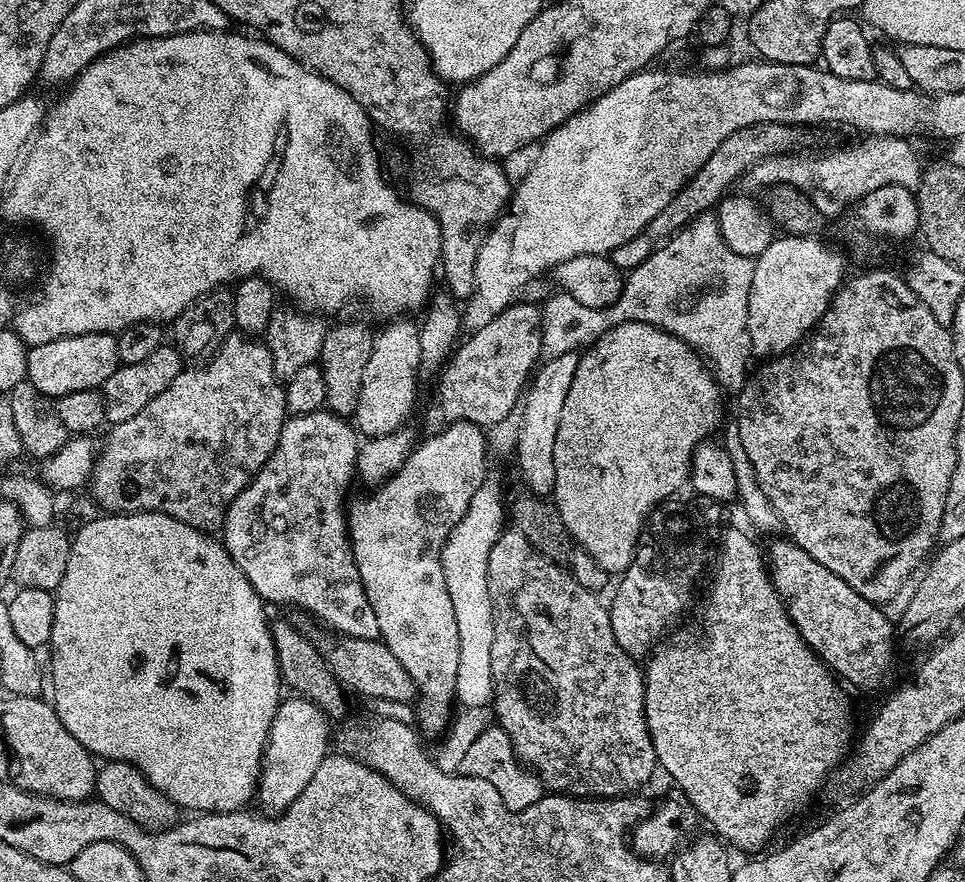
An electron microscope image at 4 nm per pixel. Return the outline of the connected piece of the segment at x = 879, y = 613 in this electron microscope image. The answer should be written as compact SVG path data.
M783 538L784 540L776 540L769 548L766 548L766 563L768 566L768 575L772 577L772 585L776 587L776 592L780 595L781 600L784 601L784 606L788 610L788 616L794 622L794 626L799 630L800 636L806 643L812 647L812 651L828 665L829 669L841 681L847 682L849 680L852 684L857 684L860 688L876 688L888 676L888 671L892 668L892 655L896 652L896 636L898 640L898 632L894 627L894 620L884 613L885 609L879 604L871 604L866 598L862 598L862 594L858 594L856 588L849 586L845 580L838 578L838 574L834 574L830 570L826 570L826 566L822 566L822 562L814 562L814 558L810 558L810 554L806 554L806 550L802 550L796 544L793 544L791 539Z

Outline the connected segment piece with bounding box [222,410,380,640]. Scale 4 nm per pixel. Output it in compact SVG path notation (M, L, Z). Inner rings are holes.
M321 410L289 415L276 449L228 508L222 543L261 600L269 605L305 604L326 627L340 632L341 637L374 640L380 635L378 618L374 618L374 610L364 593L352 553L352 541L348 538L346 501L349 499L348 487L356 476L356 436L357 429L335 412Z

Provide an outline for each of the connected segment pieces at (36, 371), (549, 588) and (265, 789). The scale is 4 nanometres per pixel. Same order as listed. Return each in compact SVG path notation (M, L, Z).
M95 332L81 336L58 338L54 342L33 344L26 358L26 378L43 396L59 398L78 390L99 389L114 374L116 359L116 336L111 332Z
M505 530L501 532L498 542L494 542L494 550L490 550L490 562L488 563L488 589L492 595L492 608L496 612L496 621L494 622L494 647L490 650L490 670L494 674L494 716L499 726L504 728L512 748L515 752L517 760L525 769L529 769L540 777L540 781L545 789L551 790L556 794L567 794L569 796L579 796L581 798L607 798L609 796L627 796L635 793L648 779L652 776L652 771L657 771L658 765L656 755L654 754L654 746L650 738L650 730L646 722L646 714L644 713L644 673L641 665L626 650L622 650L622 646L618 646L618 638L614 638L614 630L610 626L610 614L608 613L609 605L600 601L601 597L595 592L586 590L582 586L578 586L578 582L573 578L571 571L565 570L561 565L556 564L552 560L548 560L534 546L530 546L530 542L526 542L526 538L521 532L515 530Z
M292 694L281 699L276 717L270 726L268 741L264 747L264 758L260 762L258 777L258 800L260 796L261 809L283 809L298 795L314 778L314 770L329 755L328 720L329 717L317 704L312 703L307 696Z

